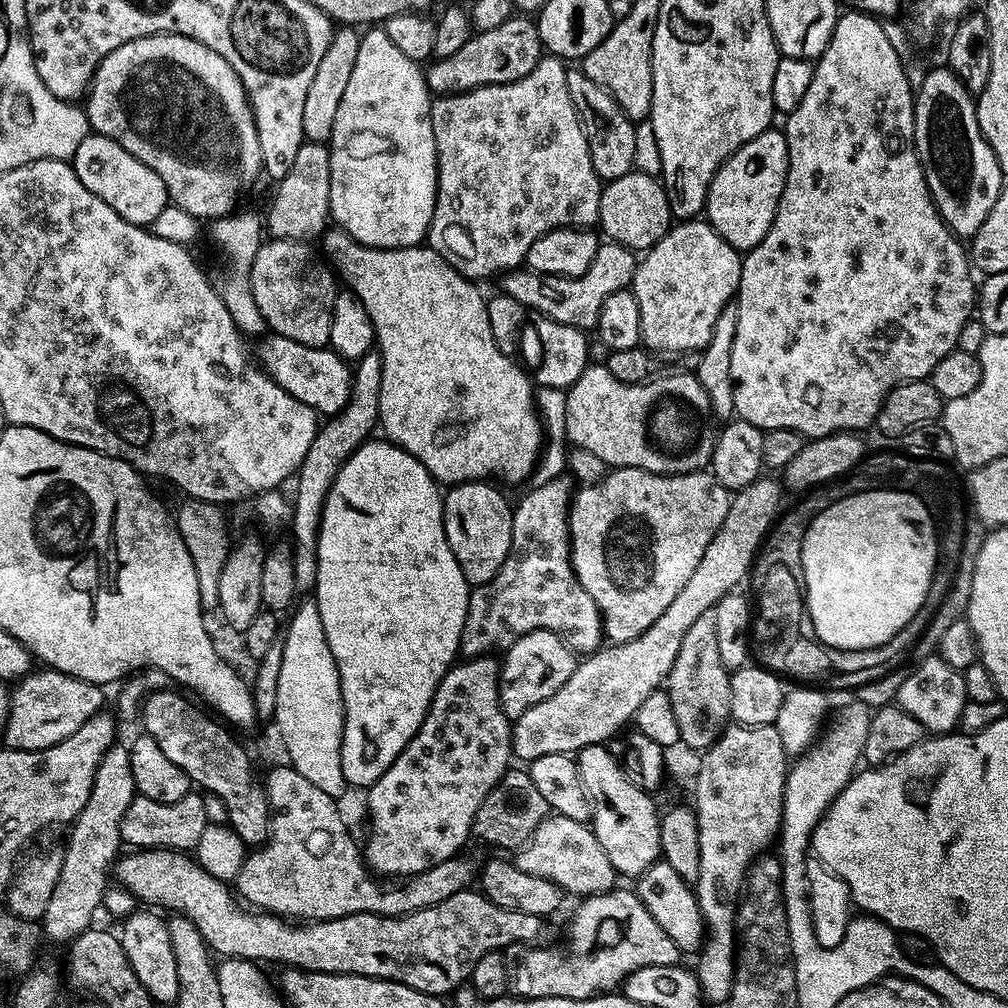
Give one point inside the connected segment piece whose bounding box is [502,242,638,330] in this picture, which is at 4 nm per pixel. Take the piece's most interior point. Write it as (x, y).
(577, 300)

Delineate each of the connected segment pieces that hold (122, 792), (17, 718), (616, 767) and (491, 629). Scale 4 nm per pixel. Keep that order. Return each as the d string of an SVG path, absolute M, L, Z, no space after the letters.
M113 746L104 755L102 762L98 762L90 798L86 798L86 806L82 806L82 810L72 821L68 845L63 845L62 848L62 874L58 874L54 895L46 906L42 921L43 935L56 944L67 945L93 927L92 919L95 918L96 911L101 911L110 887L110 873L122 852L119 824L138 793L134 770L130 770L128 748L120 747Z
M33 670L11 689L10 718L2 740L7 747L33 752L54 746L62 738L70 738L78 726L86 726L90 718L105 707L105 689L55 670Z
M603 744L586 746L581 752L575 753L577 770L580 772L581 782L584 784L587 795L590 797L591 819L590 827L592 833L598 838L598 846L606 850L606 858L610 858L610 866L621 877L629 876L635 878L661 859L660 855L660 817L661 813L656 812L656 804L649 793L643 792L630 778L626 778L624 767L621 766L615 751Z
M568 478L545 480L535 485L516 504L512 513L513 536L508 557L488 584L471 589L468 613L464 623L464 639L460 641L459 655L464 658L486 656L495 648L506 650L519 636L534 630L550 630L568 643L577 654L591 654L601 647L605 639L604 617L601 616L594 598L578 582L572 568L572 545L568 534L568 509L574 495L573 481Z

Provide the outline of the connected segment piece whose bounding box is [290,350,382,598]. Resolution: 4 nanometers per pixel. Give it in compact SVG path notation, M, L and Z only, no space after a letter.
M373 350L367 352L360 360L355 361L352 368L352 393L346 406L342 411L329 417L322 427L317 429L314 442L310 444L306 452L306 458L303 459L302 466L299 468L294 485L296 484L296 498L293 497L292 519L290 529L294 542L291 543L292 561L294 562L294 578L296 596L300 598L309 597L316 589L317 582L317 540L320 537L321 512L324 509L326 494L333 484L338 470L348 460L350 454L367 441L372 435L372 430L376 430L380 417L380 391L382 390L382 358L379 351Z

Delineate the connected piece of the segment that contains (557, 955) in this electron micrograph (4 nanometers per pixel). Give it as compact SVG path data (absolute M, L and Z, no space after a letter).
M621 886L613 887L610 892L603 892L597 896L585 896L579 901L580 904L576 908L576 913L572 916L572 921L568 924L568 945L565 948L536 948L540 946L529 946L526 944L512 944L503 953L506 962L506 970L508 971L509 989L517 996L541 996L542 998L550 998L557 996L558 998L574 998L575 1000L589 1000L591 996L611 993L613 990L619 989L624 983L624 979L630 974L634 974L634 970L642 970L642 966L666 966L667 964L677 963L681 959L682 953L678 946L674 946L673 940L666 938L666 930L662 930L662 926L658 926L658 922L654 922L654 918L650 915L650 910L646 910L646 906L636 897L635 891L628 892Z

